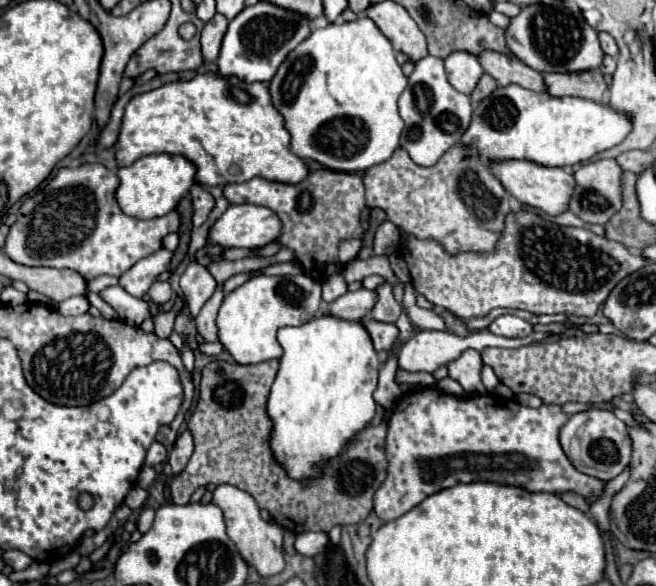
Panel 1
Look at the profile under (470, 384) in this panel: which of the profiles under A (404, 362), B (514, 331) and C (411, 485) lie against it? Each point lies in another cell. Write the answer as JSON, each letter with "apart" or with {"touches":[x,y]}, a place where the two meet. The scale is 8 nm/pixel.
{"A":{"touches":[461,353]},"B":"apart","C":{"touches":[476,394]}}

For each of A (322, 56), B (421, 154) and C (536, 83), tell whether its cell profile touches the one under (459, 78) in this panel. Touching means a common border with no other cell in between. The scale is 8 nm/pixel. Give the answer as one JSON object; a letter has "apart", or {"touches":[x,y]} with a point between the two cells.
{"A":"apart","B":{"touches":[451,83]},"C":{"touches":[480,64]}}

